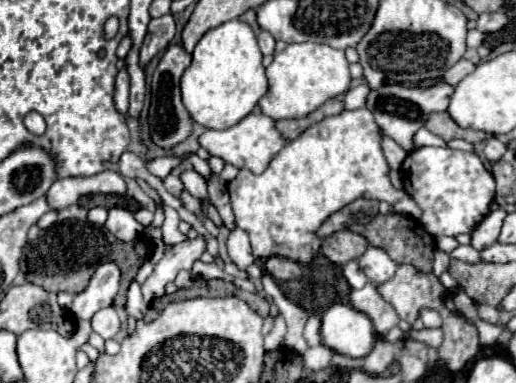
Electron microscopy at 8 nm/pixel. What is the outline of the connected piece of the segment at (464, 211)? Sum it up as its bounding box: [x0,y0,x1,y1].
[401,147,495,237]

